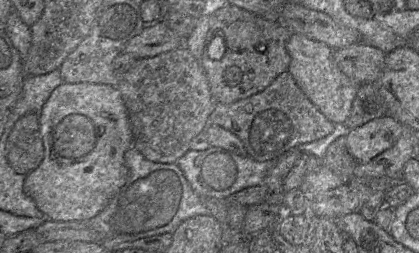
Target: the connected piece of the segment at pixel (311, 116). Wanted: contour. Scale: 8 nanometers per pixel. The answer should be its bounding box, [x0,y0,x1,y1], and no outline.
[210,72,336,162]

